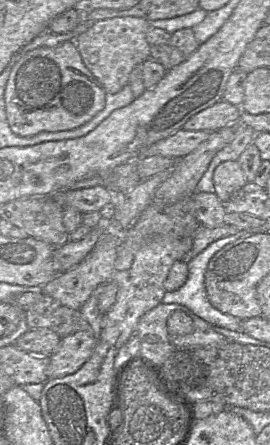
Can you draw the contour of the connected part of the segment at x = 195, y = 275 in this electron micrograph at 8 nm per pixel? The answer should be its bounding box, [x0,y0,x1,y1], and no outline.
[161,234,243,331]

